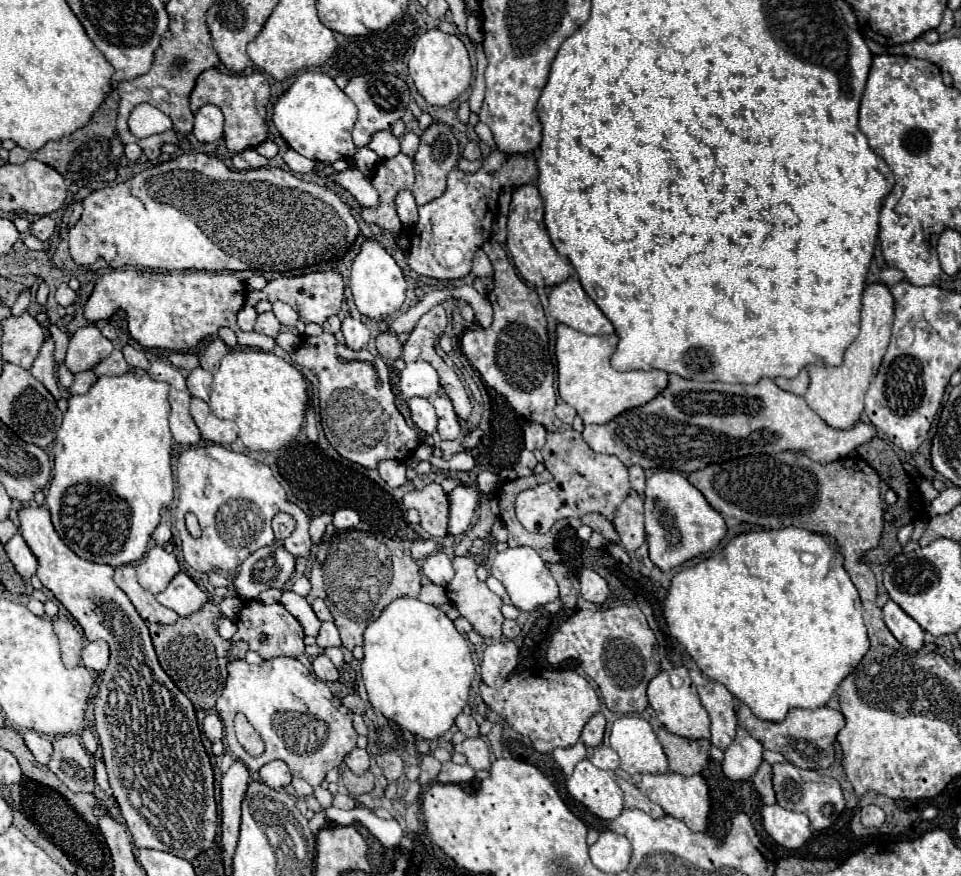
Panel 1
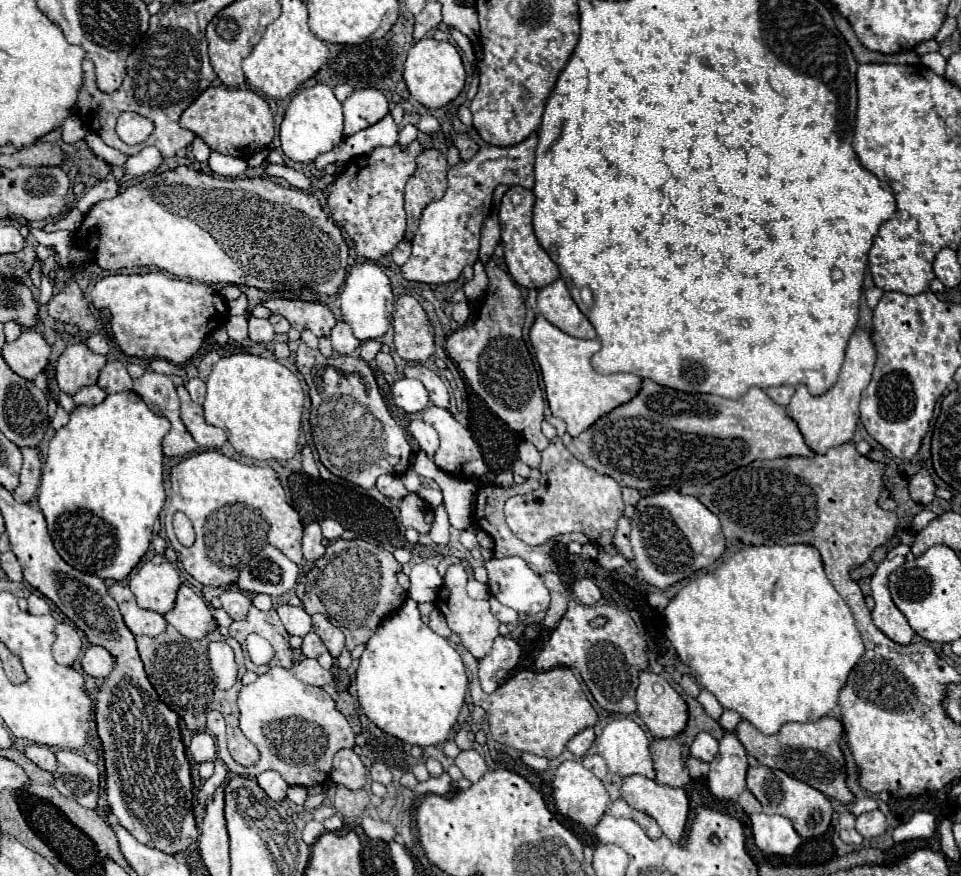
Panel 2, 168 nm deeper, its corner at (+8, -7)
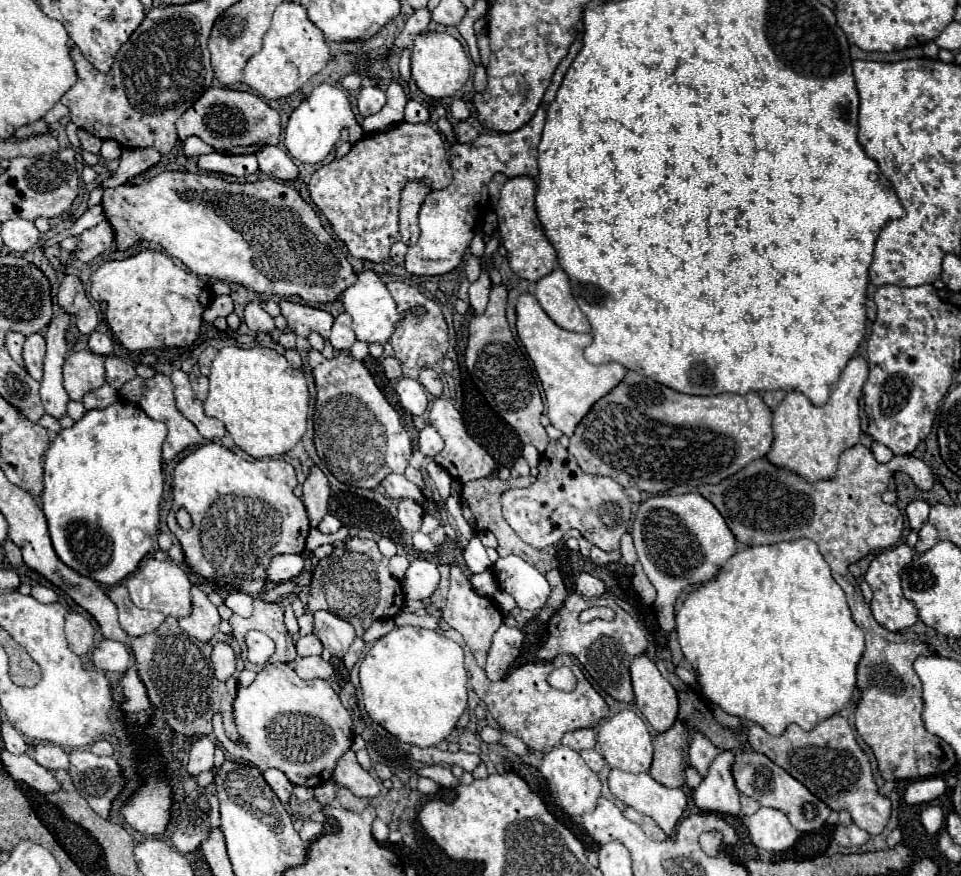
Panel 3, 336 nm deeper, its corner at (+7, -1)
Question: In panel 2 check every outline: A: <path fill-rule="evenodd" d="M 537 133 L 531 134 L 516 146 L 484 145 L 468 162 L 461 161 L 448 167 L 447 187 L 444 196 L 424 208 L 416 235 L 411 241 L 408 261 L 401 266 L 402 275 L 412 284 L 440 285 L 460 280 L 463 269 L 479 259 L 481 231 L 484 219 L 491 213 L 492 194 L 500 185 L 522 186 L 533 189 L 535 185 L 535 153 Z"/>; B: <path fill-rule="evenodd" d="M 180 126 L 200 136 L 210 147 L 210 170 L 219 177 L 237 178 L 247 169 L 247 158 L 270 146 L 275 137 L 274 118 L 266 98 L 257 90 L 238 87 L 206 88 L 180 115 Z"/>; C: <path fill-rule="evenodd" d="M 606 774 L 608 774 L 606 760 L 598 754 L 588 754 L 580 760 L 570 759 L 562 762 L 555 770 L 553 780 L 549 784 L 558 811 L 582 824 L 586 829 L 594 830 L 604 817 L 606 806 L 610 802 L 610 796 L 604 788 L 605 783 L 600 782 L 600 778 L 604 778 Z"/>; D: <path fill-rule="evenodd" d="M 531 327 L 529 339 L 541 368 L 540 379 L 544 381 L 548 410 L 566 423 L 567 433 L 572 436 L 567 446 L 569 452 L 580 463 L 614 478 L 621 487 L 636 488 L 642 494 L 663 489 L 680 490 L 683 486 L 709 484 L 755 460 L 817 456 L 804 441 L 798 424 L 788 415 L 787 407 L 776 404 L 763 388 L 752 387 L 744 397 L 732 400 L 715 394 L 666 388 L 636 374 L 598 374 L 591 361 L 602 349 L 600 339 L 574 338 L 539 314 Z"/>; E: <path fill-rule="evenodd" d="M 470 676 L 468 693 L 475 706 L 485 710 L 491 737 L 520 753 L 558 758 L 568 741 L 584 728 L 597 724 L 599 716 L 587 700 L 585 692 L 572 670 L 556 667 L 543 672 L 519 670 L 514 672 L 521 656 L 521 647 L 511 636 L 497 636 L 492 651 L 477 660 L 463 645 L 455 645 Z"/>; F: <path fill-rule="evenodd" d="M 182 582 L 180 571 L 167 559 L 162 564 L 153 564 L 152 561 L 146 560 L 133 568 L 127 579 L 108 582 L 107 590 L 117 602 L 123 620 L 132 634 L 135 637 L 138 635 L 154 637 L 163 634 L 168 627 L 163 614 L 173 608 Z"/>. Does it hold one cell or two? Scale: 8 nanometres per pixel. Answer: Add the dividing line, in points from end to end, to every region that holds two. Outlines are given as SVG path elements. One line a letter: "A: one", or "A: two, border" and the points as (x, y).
A: one
B: two, border (211, 151), (242, 157), (245, 160)
C: two, border (580, 760), (585, 767), (599, 778)
D: two, border (643, 379), (639, 390), (631, 399), (601, 415), (589, 427), (572, 437)
E: two, border (477, 660), (476, 676), (478, 683), (481, 689), (488, 693), (494, 691), (514, 672)
F: two, border (127, 579), (127, 586), (136, 602), (141, 607), (152, 609), (162, 614)

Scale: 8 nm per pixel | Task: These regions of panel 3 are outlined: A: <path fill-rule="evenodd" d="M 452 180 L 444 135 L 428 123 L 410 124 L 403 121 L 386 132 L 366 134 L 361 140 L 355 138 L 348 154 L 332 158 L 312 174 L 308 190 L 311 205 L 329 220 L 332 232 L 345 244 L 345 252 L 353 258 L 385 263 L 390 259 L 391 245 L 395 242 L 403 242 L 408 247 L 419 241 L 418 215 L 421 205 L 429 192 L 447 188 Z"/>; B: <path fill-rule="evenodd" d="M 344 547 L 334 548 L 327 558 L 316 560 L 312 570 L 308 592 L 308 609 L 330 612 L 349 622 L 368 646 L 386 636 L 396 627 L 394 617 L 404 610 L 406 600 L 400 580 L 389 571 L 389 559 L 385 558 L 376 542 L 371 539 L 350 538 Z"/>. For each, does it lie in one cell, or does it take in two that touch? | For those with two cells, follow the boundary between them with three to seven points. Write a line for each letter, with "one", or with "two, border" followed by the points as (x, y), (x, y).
A: two, border (431, 191), (418, 179), (412, 179), (402, 189), (398, 208), (398, 233), (400, 241)
B: two, border (392, 618), (381, 617), (376, 619), (361, 637)

